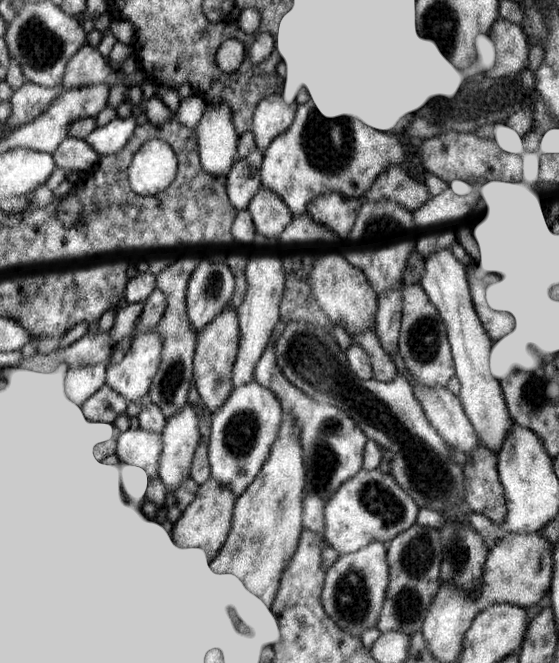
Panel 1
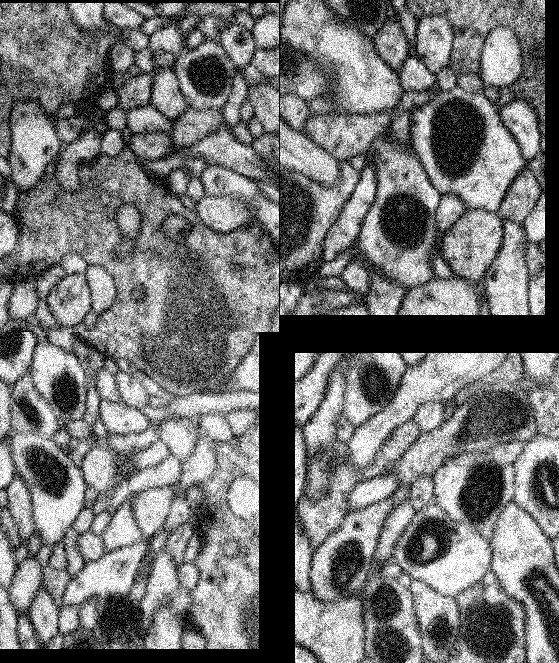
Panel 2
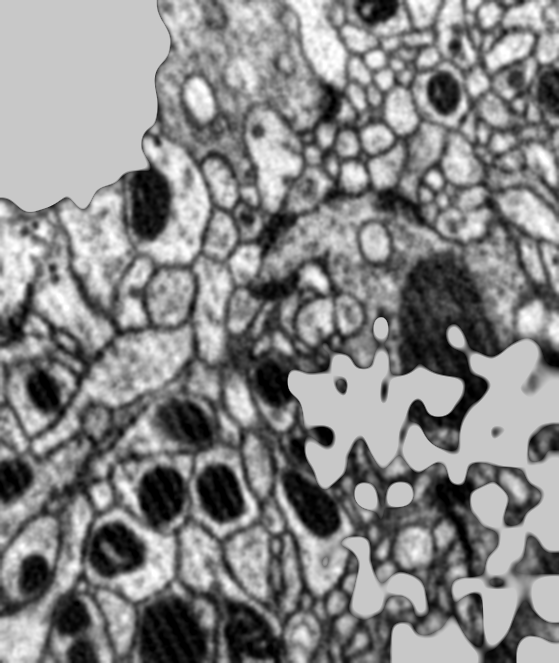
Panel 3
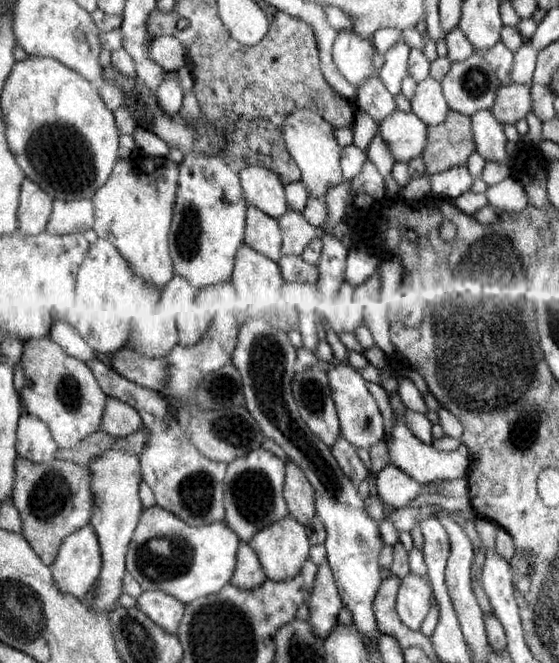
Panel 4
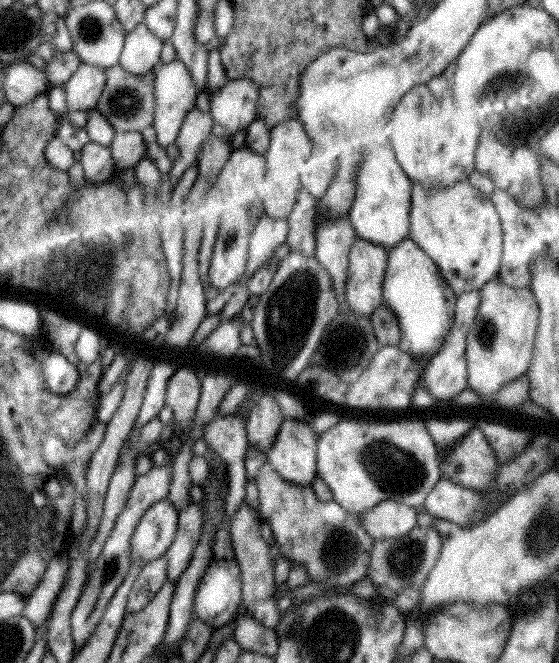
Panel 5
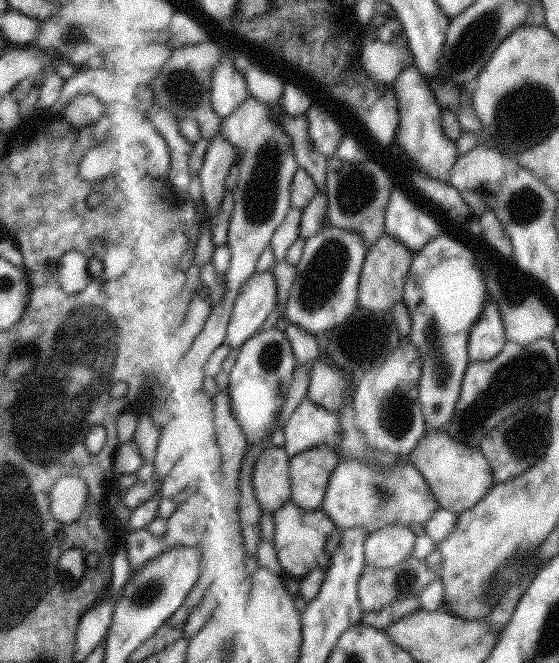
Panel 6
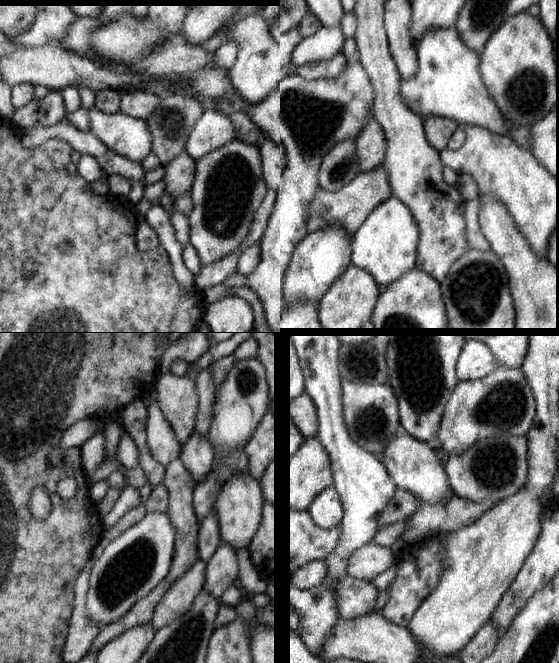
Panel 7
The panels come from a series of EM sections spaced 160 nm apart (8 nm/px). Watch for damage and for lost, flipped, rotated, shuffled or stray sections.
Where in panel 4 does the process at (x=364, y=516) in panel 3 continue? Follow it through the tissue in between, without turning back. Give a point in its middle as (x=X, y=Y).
(x=393, y=486)

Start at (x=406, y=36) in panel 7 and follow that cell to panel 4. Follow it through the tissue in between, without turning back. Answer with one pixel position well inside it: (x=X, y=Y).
(x=133, y=211)

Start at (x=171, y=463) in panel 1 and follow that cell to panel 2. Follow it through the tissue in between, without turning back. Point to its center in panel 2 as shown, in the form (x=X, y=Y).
(x=18, y=505)

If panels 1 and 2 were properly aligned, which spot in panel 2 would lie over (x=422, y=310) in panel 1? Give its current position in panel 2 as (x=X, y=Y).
(x=386, y=362)

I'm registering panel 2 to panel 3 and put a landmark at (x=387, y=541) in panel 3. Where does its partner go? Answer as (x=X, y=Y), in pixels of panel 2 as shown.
(x=111, y=502)

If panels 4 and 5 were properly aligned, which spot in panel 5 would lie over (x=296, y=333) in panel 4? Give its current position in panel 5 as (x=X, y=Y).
(x=256, y=297)

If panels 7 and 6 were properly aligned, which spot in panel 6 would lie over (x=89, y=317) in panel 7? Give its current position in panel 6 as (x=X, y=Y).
(x=117, y=316)

